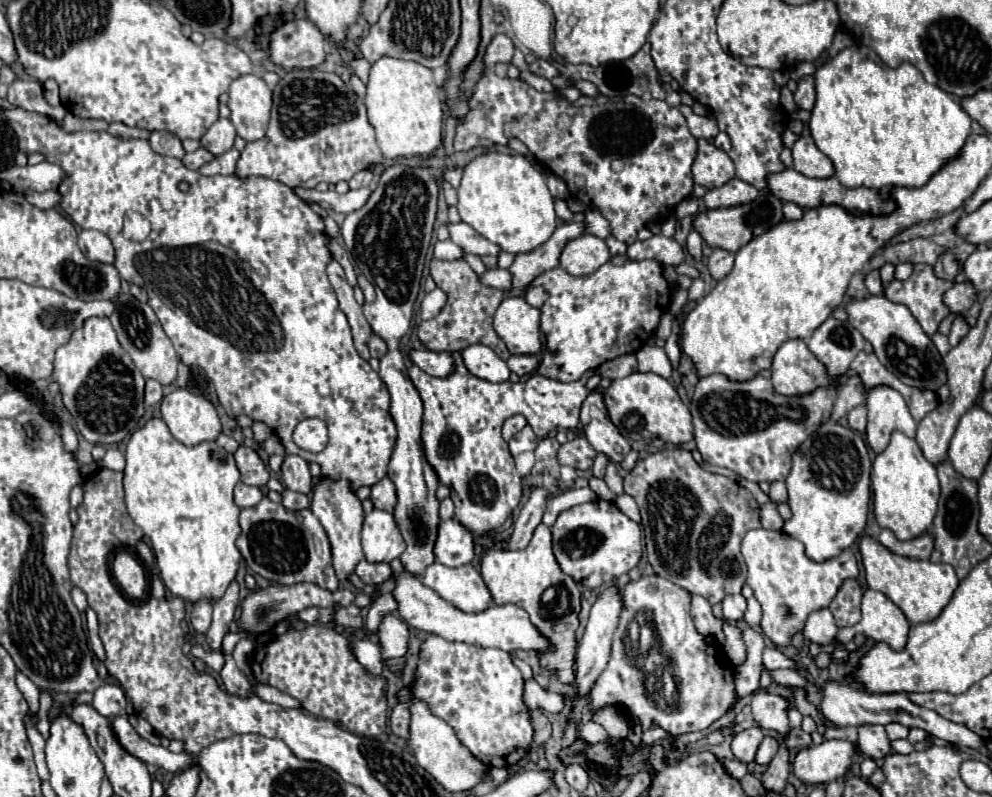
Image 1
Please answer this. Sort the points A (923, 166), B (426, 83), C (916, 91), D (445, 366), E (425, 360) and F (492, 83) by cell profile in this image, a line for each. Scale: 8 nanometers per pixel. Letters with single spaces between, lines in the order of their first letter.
A C
B
D E
F

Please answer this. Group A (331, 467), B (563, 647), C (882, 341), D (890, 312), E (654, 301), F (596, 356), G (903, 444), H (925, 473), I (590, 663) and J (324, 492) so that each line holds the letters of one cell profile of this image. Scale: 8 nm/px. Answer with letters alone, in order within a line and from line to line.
A
B
C D
E F
G H
I
J

